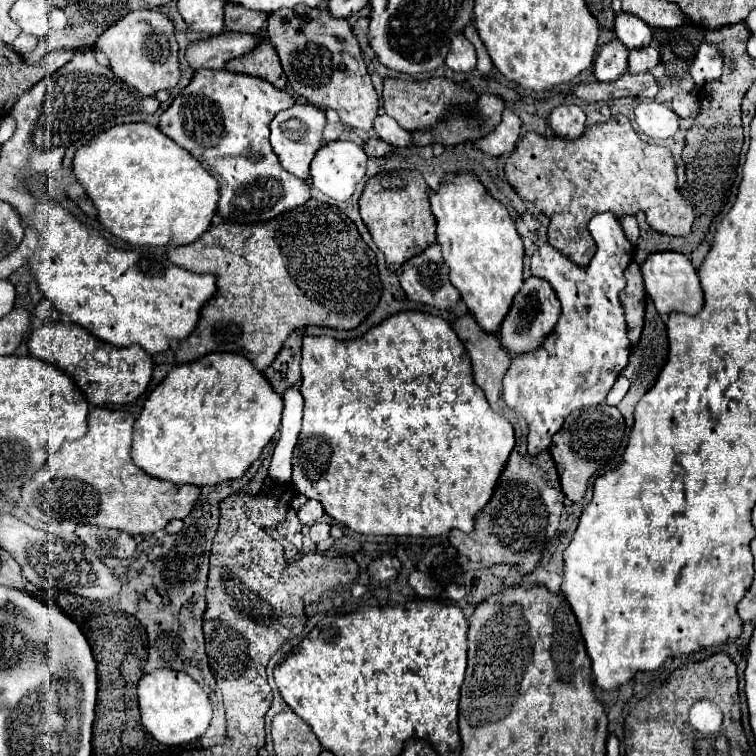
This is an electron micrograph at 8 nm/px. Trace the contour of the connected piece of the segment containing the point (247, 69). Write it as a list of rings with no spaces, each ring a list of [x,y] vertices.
[[[262,39],[250,53],[228,61],[224,69],[234,71],[234,73],[246,73],[252,77],[260,77],[278,89],[284,89],[284,85],[286,85],[286,75],[280,67],[278,53],[268,39]]]

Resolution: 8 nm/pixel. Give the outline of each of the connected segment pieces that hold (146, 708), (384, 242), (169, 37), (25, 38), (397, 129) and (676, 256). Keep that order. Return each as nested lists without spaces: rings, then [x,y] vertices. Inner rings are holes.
[[[156,669],[140,679],[138,709],[144,729],[162,745],[184,745],[200,739],[212,717],[212,707],[204,689],[186,673],[172,669]]]
[[[416,169],[382,171],[374,175],[358,201],[360,217],[364,219],[376,247],[384,253],[388,269],[394,273],[414,255],[422,253],[436,241],[436,219],[430,211],[430,187]]]
[[[150,9],[132,11],[116,25],[108,27],[98,37],[96,47],[106,53],[116,77],[138,89],[142,95],[154,95],[160,89],[172,89],[180,79],[176,29],[164,13]]]
[[[22,33],[22,35],[12,43],[12,49],[16,49],[16,53],[24,55],[24,53],[34,51],[34,49],[36,49],[36,45],[38,45],[38,39],[36,39],[36,37]]]
[[[378,115],[378,117],[376,117],[376,121],[374,121],[374,131],[376,131],[376,135],[378,135],[382,141],[386,141],[386,143],[390,143],[390,145],[408,147],[410,141],[412,141],[410,133],[408,133],[406,129],[402,129],[402,127],[400,127],[392,117],[388,117],[388,115]]]
[[[664,251],[664,253],[652,253],[646,257],[646,261],[640,267],[644,285],[648,295],[652,297],[656,311],[660,315],[668,315],[672,311],[682,311],[686,315],[696,315],[702,309],[702,287],[696,275],[696,269],[692,267],[690,259],[684,253],[676,251]]]

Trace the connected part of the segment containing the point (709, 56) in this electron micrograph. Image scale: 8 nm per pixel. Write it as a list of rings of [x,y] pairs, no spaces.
[[[702,43],[698,49],[698,55],[690,67],[690,75],[698,87],[714,81],[722,73],[722,57],[712,45]]]

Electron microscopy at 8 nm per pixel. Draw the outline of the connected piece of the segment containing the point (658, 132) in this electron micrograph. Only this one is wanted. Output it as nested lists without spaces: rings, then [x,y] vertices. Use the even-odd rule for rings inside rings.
[[[656,101],[638,103],[634,109],[634,117],[638,131],[652,139],[668,139],[678,131],[676,113]]]

